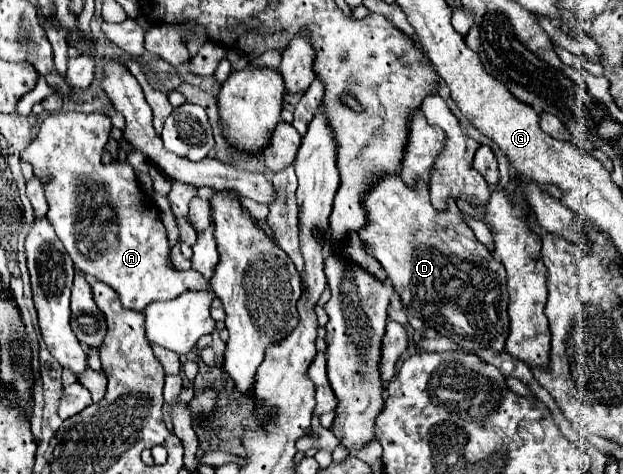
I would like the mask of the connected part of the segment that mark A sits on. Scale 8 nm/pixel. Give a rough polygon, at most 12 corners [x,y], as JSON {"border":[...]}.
{"border":[[57,113],[21,157],[85,275],[143,311],[207,289],[157,205],[101,161],[111,119]]}

